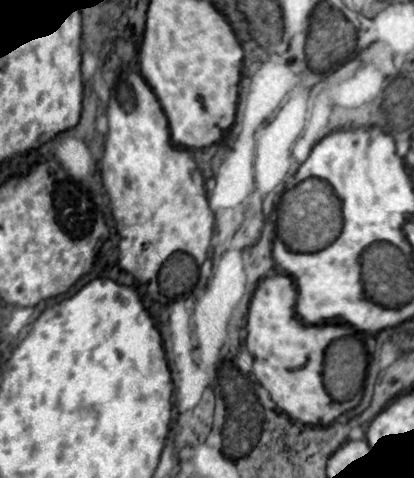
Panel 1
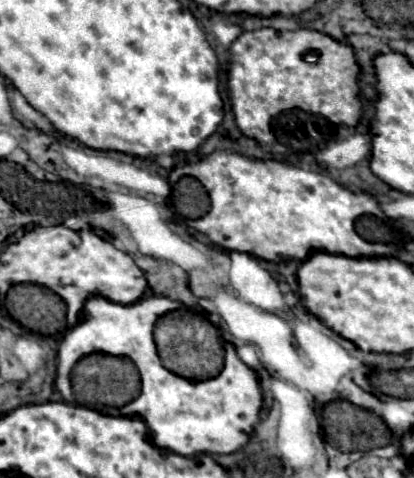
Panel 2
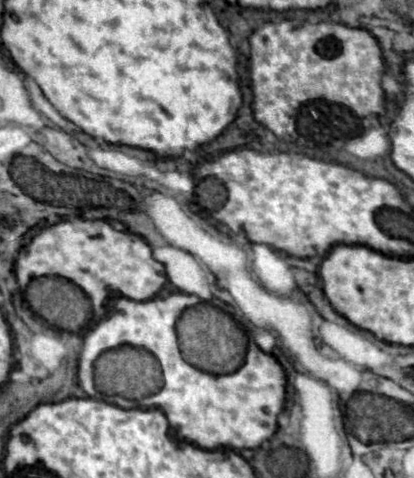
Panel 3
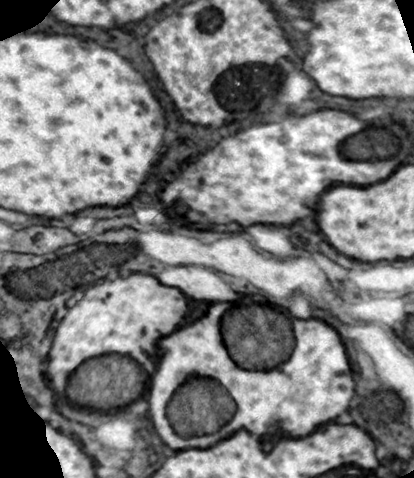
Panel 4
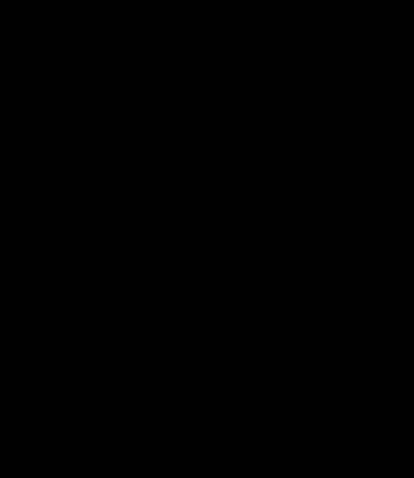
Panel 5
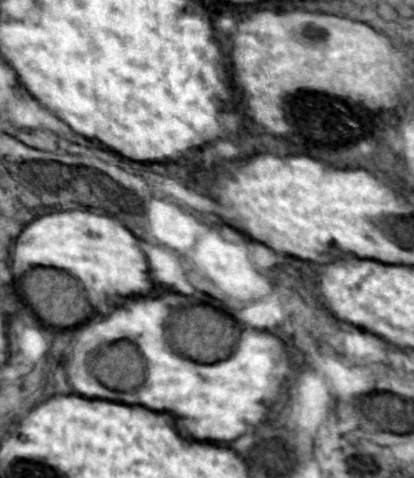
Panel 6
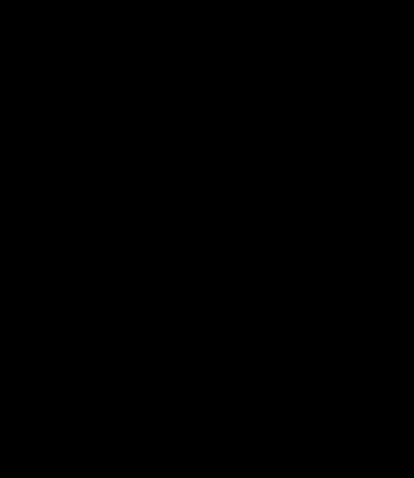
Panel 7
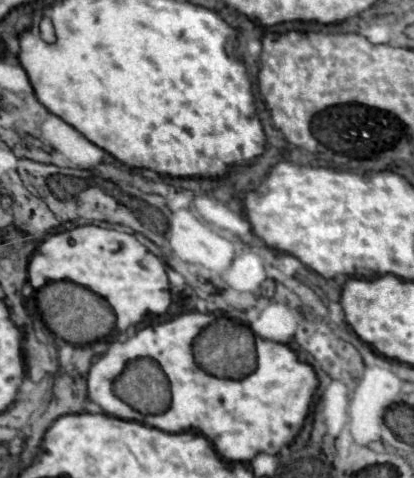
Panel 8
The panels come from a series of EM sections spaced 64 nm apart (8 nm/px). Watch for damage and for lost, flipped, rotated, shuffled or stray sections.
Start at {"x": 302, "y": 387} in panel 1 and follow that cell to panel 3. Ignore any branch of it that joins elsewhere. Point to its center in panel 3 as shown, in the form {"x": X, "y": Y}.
{"x": 107, "y": 264}

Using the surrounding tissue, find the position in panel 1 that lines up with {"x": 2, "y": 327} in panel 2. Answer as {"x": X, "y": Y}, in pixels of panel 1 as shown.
{"x": 372, "y": 391}

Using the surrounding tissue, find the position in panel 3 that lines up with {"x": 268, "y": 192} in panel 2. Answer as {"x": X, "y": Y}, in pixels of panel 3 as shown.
{"x": 283, "y": 184}

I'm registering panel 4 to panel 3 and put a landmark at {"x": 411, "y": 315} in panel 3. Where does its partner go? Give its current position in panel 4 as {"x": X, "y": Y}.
{"x": 412, "y": 225}

